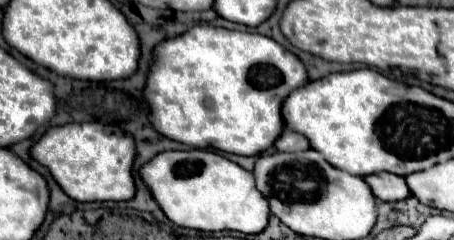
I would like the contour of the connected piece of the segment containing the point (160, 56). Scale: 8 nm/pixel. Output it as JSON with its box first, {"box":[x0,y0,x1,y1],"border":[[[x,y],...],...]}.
{"box":[145,26,309,156],"border":[[[193,26],[189,32],[161,42],[155,50],[155,64],[145,86],[145,100],[153,110],[153,126],[167,138],[193,148],[217,148],[241,156],[257,156],[275,146],[283,134],[285,98],[309,82],[305,64],[269,36],[237,32],[217,26]]]}

